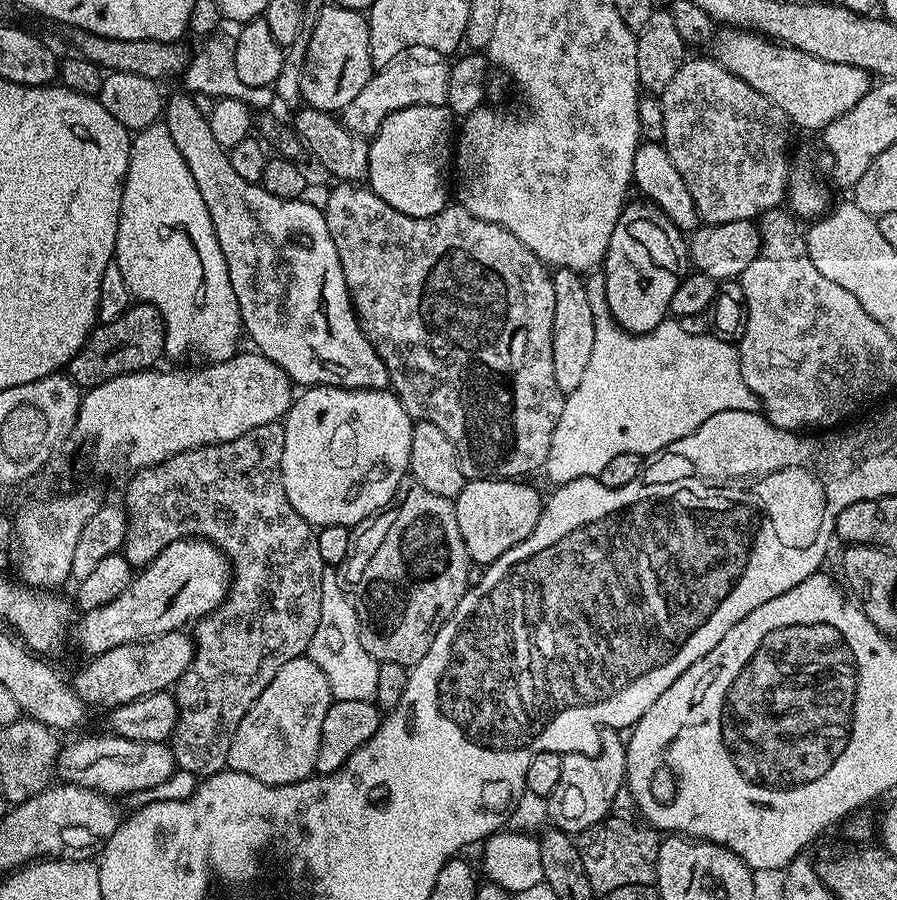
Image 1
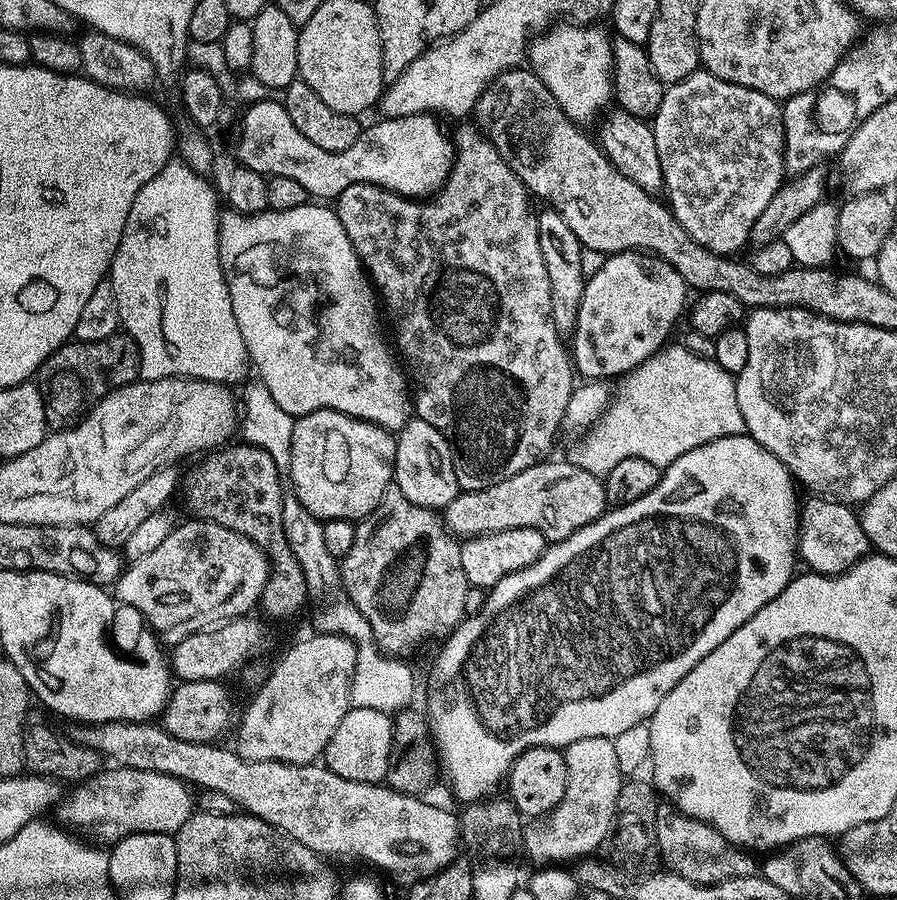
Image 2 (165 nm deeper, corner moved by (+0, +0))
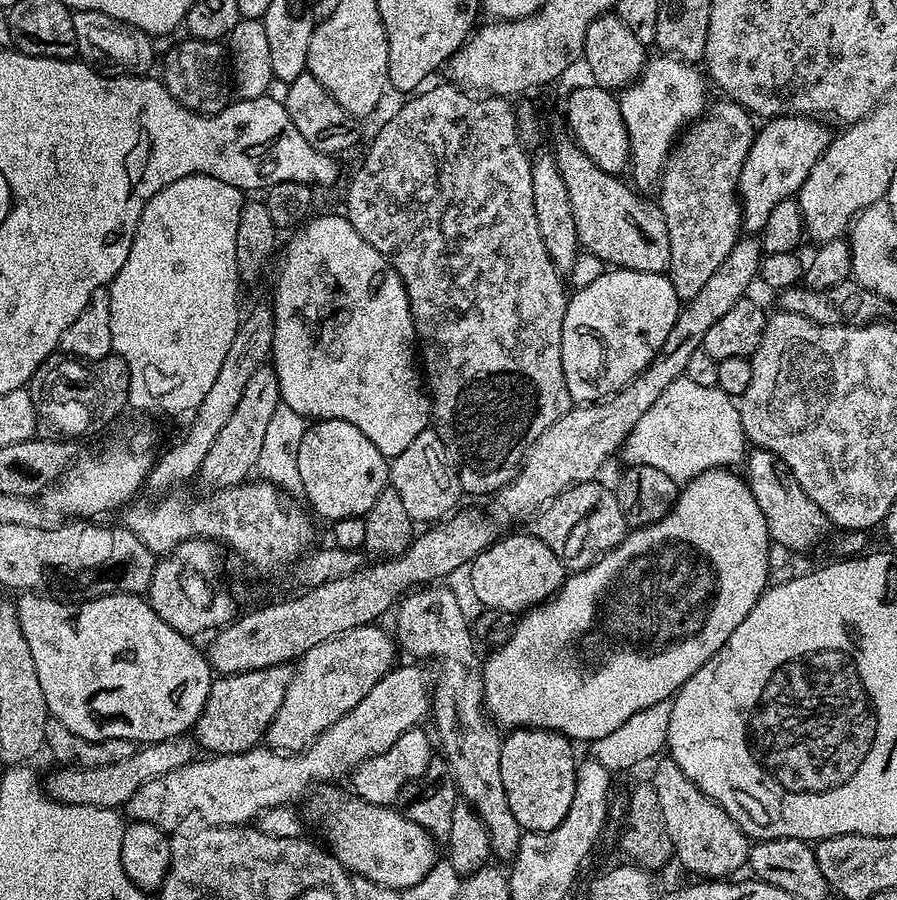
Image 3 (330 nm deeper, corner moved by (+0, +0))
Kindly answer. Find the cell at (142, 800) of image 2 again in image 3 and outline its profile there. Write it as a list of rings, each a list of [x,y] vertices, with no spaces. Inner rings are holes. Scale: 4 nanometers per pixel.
[[[408,662],[412,664],[404,664],[399,668],[399,666],[393,667],[391,670],[385,672],[383,678],[379,680],[374,686],[374,690],[370,690],[370,694],[366,694],[366,698],[362,698],[362,702],[358,702],[358,706],[354,706],[354,710],[350,710],[350,714],[346,714],[342,718],[338,718],[338,722],[334,722],[332,728],[327,728],[323,734],[318,737],[318,739],[310,745],[310,747],[305,748],[303,752],[299,754],[281,754],[267,746],[257,746],[249,750],[249,752],[239,752],[238,754],[230,754],[229,756],[217,756],[215,754],[209,755],[208,760],[203,760],[203,758],[197,758],[192,761],[192,763],[182,766],[178,770],[170,770],[170,774],[162,774],[158,778],[150,778],[150,782],[146,782],[139,788],[136,793],[128,800],[126,805],[126,812],[129,817],[132,815],[131,819],[133,821],[139,822],[141,824],[153,824],[158,826],[161,830],[166,833],[173,833],[177,830],[183,829],[184,824],[187,822],[191,816],[197,816],[200,822],[203,822],[208,826],[244,826],[249,822],[255,821],[256,817],[260,813],[265,812],[268,808],[283,808],[285,806],[291,805],[292,799],[296,796],[296,791],[299,788],[304,788],[308,784],[308,780],[328,780],[324,782],[340,782],[344,775],[351,773],[354,769],[358,768],[364,760],[371,758],[373,756],[378,756],[384,751],[386,751],[390,746],[394,746],[394,742],[402,734],[406,734],[411,728],[423,725],[425,722],[424,715],[429,715],[430,712],[430,680],[424,677],[424,672],[419,663]]]

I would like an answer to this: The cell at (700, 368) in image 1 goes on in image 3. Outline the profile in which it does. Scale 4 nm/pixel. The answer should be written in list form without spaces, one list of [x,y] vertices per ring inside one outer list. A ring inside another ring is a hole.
[[[687,378],[670,382],[662,398],[638,418],[622,445],[629,465],[645,464],[662,470],[677,482],[693,480],[711,468],[732,466],[746,452],[746,437],[737,401],[720,387],[700,386]]]

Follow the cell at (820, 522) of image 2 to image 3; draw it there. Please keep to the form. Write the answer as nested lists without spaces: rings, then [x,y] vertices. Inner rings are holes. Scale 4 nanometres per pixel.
[[[752,450],[747,453],[748,488],[754,494],[762,514],[766,518],[768,535],[773,545],[784,543],[792,552],[808,552],[815,544],[820,544],[828,536],[830,521],[826,514],[802,490],[802,486],[792,477],[783,464],[770,452]]]

